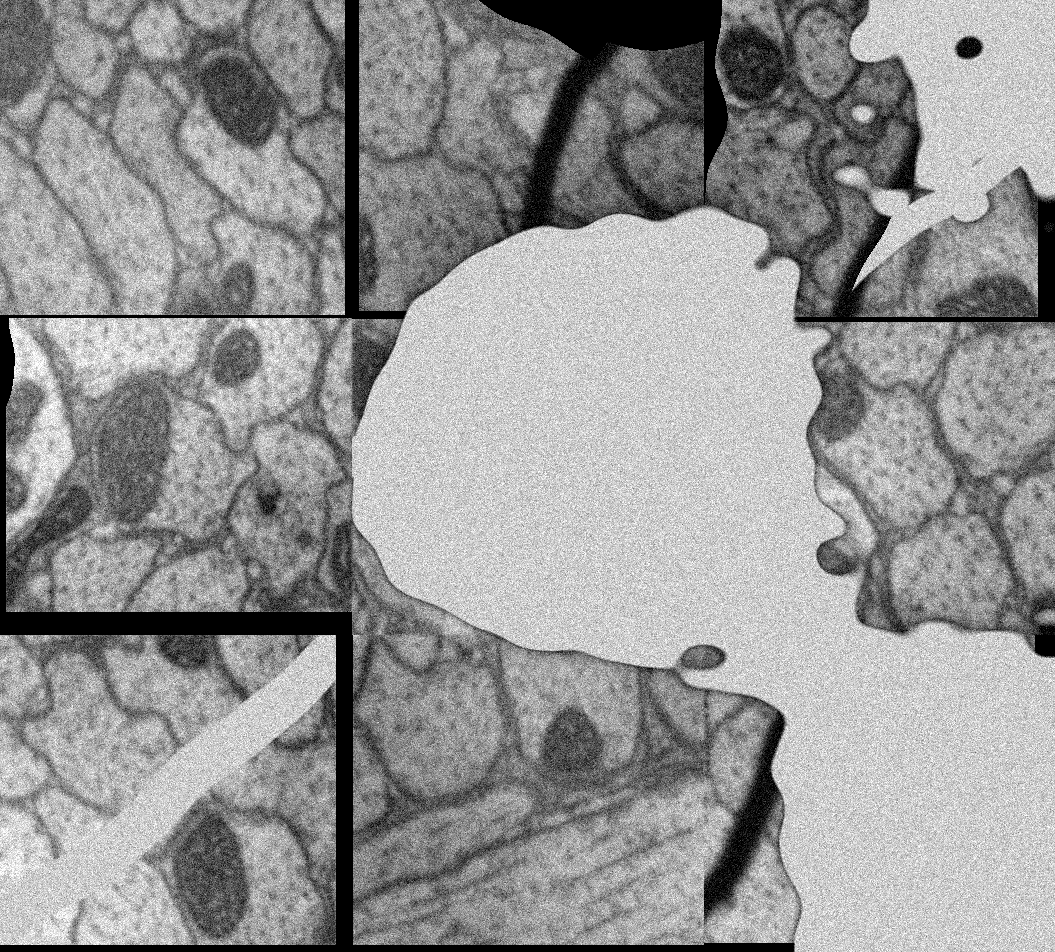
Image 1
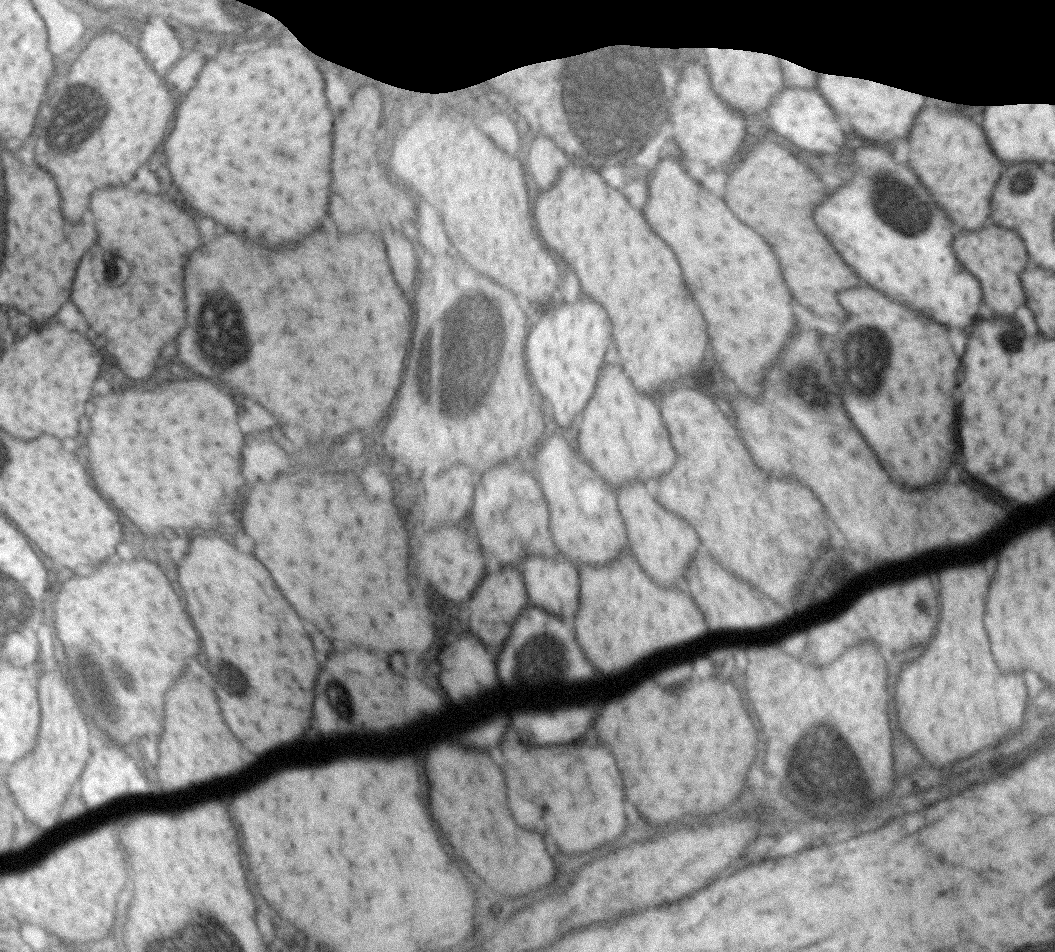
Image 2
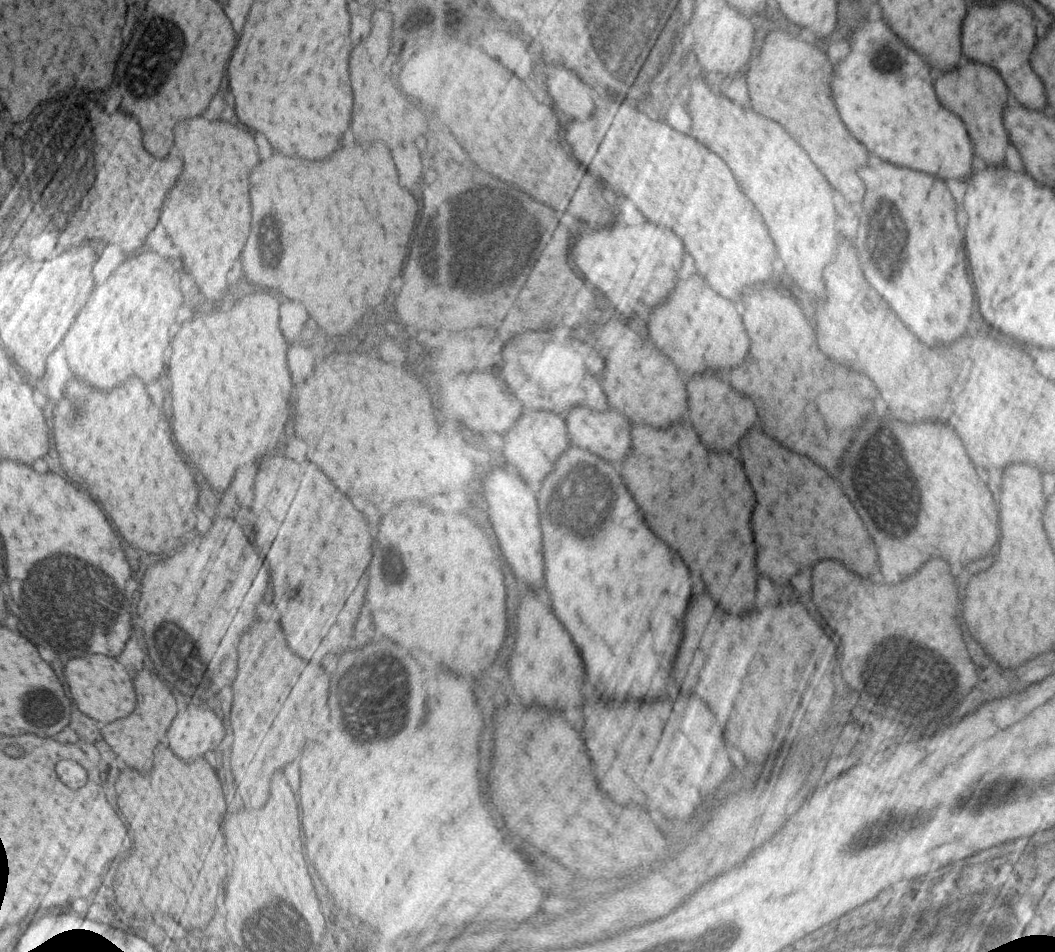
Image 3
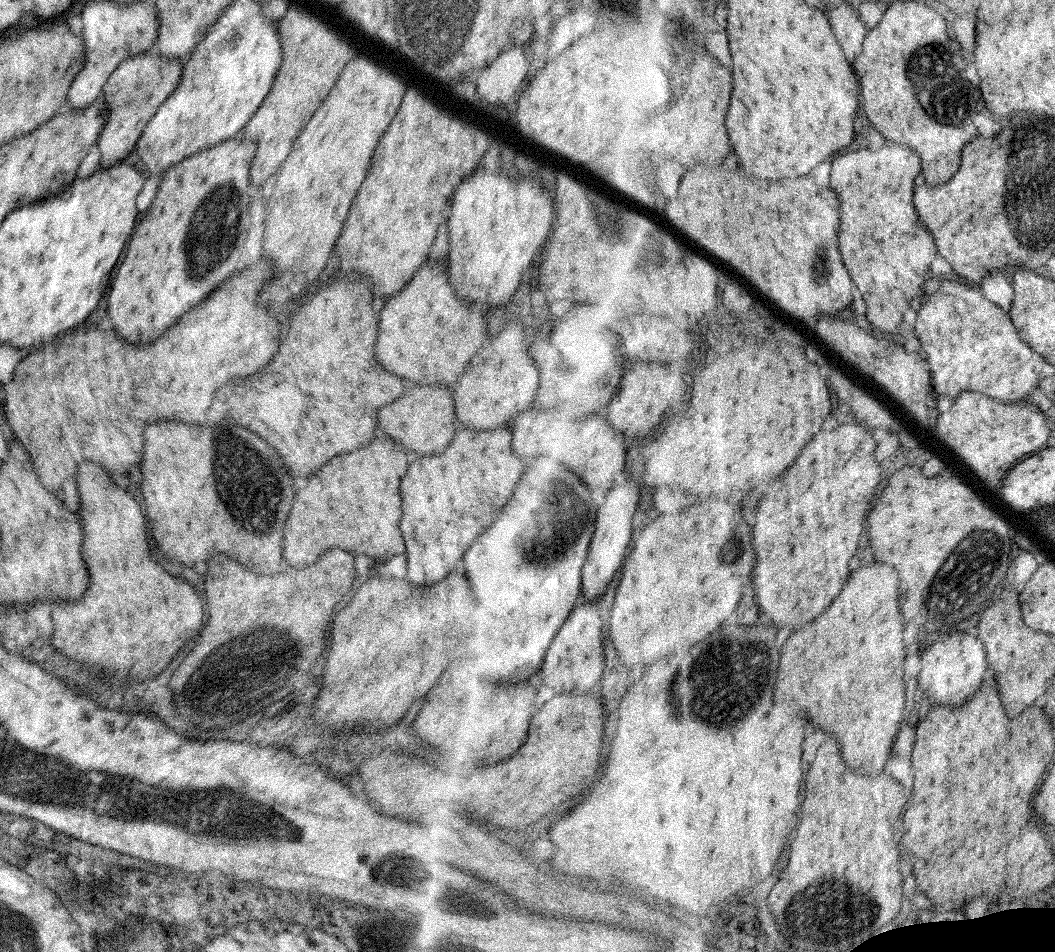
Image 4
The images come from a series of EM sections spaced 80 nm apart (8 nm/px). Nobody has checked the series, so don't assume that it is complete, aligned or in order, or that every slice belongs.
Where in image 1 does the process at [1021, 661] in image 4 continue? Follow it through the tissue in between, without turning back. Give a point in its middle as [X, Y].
[886, 69]

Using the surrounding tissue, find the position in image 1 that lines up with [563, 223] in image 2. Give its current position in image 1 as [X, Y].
[664, 183]

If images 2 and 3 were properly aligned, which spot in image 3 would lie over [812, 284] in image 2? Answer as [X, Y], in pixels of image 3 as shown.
[835, 159]

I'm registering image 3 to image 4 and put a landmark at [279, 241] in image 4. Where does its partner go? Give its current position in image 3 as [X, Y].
[828, 262]

